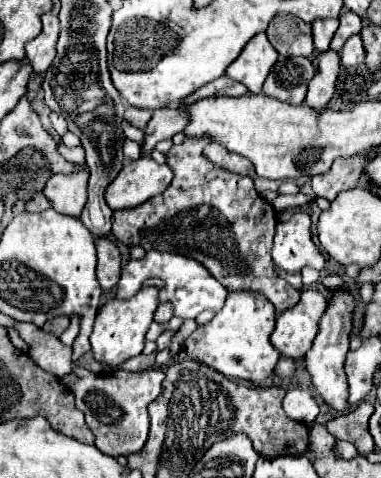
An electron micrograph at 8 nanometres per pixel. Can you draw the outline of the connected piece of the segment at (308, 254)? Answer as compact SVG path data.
M299 210L289 220L277 224L273 240L273 262L277 268L295 274L301 268L311 266L323 270L325 258L311 240L311 218L307 212Z

